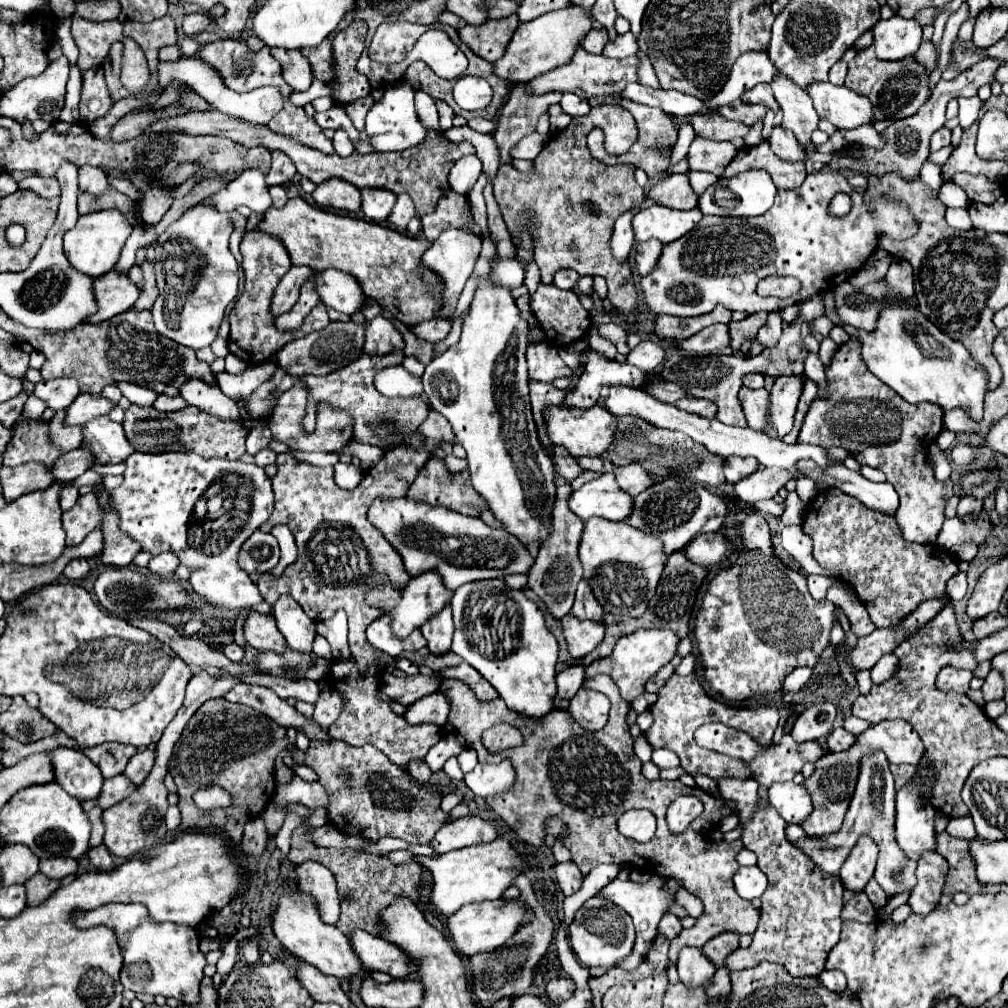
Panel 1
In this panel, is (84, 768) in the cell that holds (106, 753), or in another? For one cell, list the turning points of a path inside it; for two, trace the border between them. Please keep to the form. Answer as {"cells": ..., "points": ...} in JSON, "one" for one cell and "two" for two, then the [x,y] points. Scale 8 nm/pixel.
{"cells":"two","points":[[81,752],[83,754],[86,754],[87,758],[90,758],[100,768],[100,771],[103,773],[104,780]]}

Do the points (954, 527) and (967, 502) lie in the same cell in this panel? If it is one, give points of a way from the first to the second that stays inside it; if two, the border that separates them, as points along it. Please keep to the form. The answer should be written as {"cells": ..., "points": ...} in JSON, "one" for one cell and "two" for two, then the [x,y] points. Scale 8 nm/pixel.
{"cells":"two","points":[[956,517],[966,518],[967,516],[972,516],[973,520],[976,520],[979,517],[979,514],[982,511],[984,511]]}

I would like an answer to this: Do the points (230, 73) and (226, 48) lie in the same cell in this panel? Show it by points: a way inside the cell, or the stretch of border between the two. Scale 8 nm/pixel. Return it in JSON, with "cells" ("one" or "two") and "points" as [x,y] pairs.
{"cells":"one","points":[[228,61]]}

